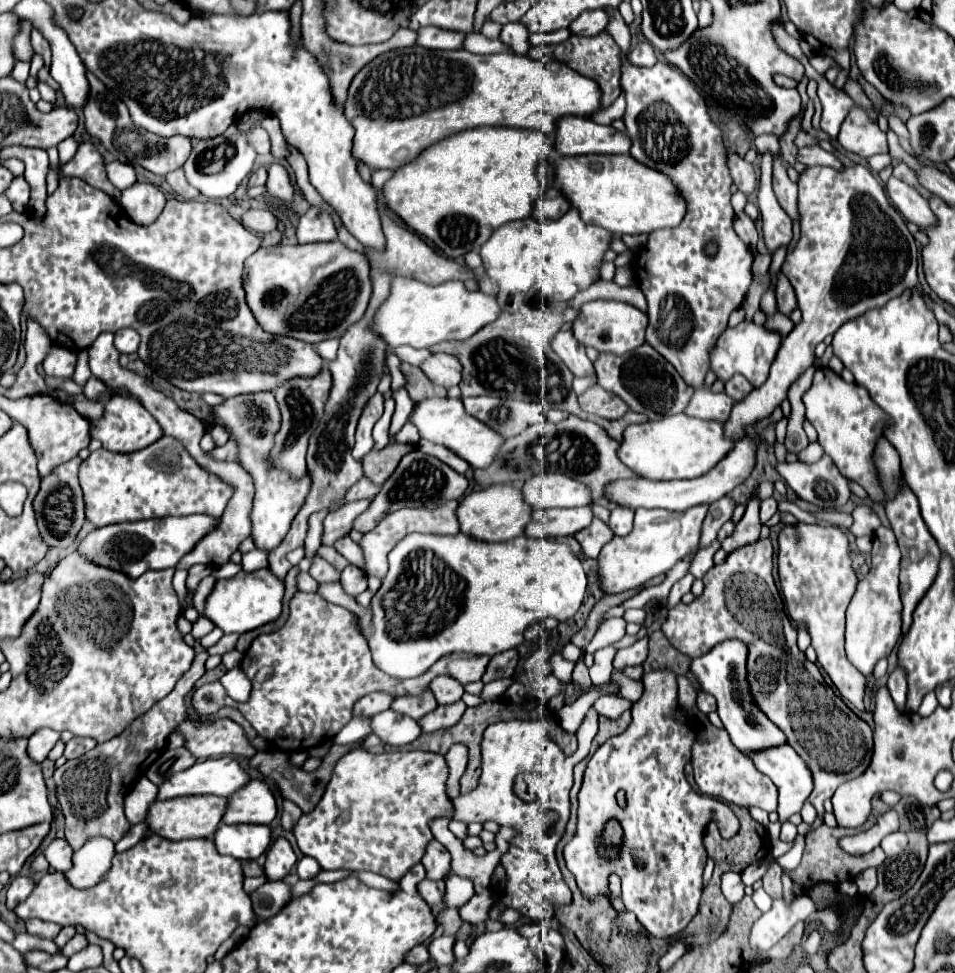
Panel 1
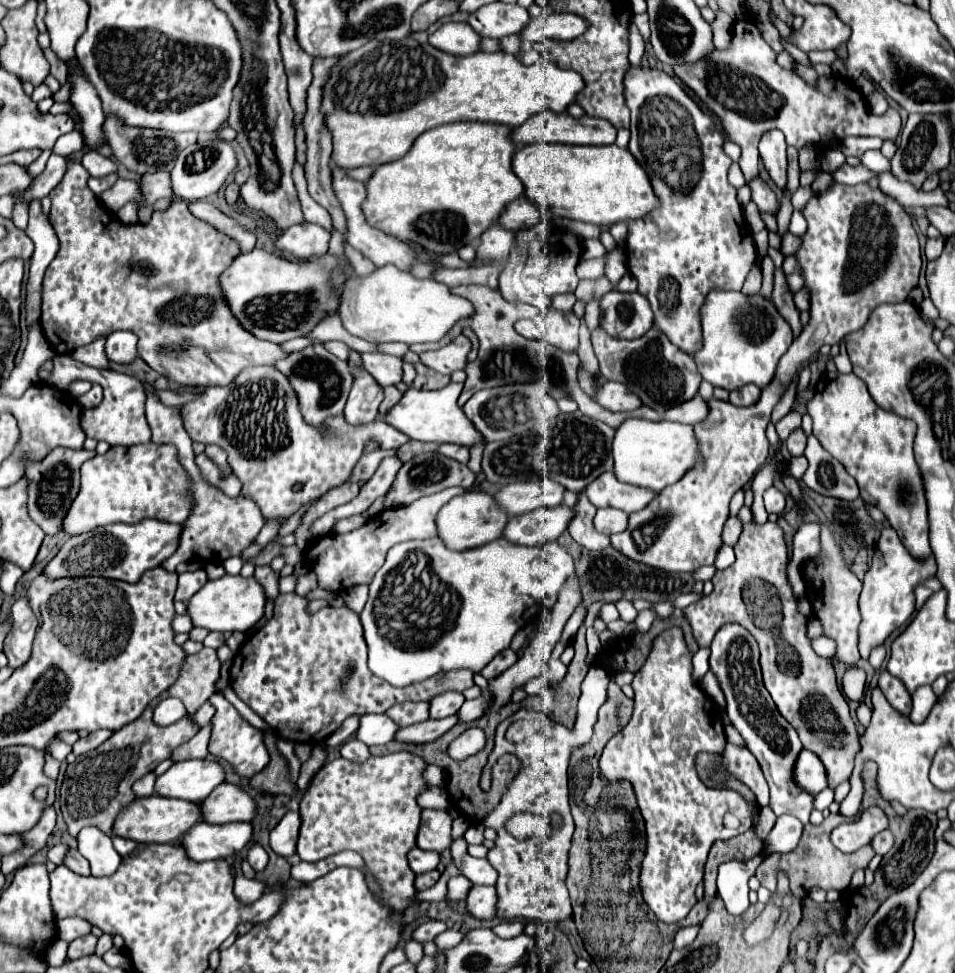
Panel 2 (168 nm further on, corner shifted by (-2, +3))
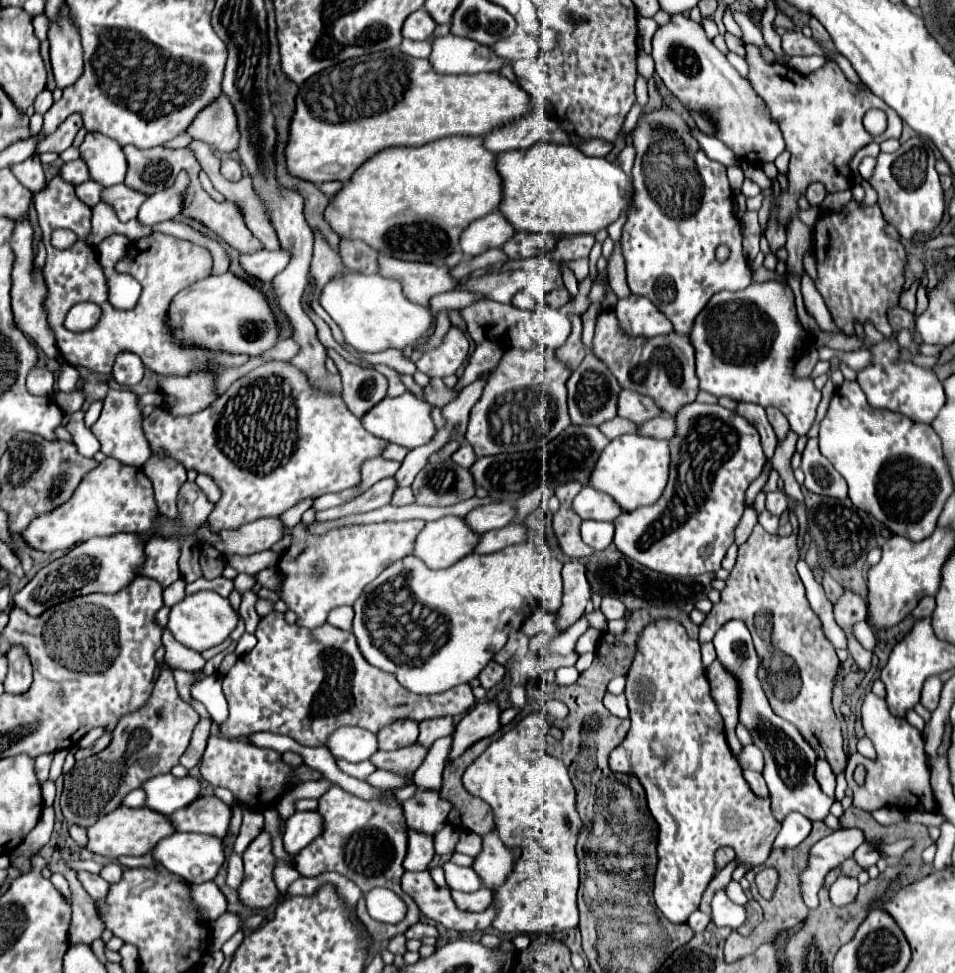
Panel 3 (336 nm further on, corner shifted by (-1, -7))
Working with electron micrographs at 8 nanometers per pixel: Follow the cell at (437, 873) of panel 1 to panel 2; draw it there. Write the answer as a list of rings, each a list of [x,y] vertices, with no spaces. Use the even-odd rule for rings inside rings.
[[[422,810],[420,830],[416,836],[418,846],[424,850],[436,850],[436,852],[450,848],[452,844],[450,826],[452,826],[452,818],[448,810]]]

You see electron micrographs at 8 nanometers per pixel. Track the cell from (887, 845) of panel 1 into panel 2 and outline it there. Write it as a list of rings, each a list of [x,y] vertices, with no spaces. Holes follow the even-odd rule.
[[[888,830],[876,834],[876,836],[870,840],[872,850],[874,850],[876,854],[880,854],[880,856],[884,856],[884,854],[892,848],[892,844],[894,844],[894,838],[892,838],[892,832],[888,832]]]

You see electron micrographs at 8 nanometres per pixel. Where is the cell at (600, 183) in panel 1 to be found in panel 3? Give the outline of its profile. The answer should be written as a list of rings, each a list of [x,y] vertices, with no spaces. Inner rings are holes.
[[[537,142],[525,150],[509,150],[497,154],[497,172],[503,178],[503,202],[499,212],[517,228],[539,234],[597,234],[613,224],[623,212],[633,208],[631,178],[607,158],[589,158],[575,146],[559,146],[549,142]]]

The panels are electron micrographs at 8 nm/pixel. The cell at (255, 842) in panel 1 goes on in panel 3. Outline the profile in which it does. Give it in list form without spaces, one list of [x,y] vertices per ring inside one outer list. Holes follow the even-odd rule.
[[[175,832],[169,838],[163,838],[159,846],[155,846],[153,858],[161,862],[167,870],[173,874],[185,878],[187,882],[193,884],[203,884],[209,880],[215,880],[219,868],[225,862],[225,846],[221,838],[209,836],[209,834],[185,834],[185,832]]]

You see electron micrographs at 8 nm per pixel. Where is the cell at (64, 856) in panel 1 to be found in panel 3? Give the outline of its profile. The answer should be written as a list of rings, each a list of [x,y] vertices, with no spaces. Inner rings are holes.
[[[77,872],[77,880],[83,884],[83,888],[87,890],[87,894],[93,898],[93,900],[99,900],[107,894],[109,890],[109,884],[99,876],[99,874],[91,874],[91,872]]]

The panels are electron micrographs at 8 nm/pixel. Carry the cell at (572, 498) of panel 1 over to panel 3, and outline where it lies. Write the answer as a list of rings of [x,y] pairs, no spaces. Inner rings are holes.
[[[495,502],[475,508],[471,514],[465,516],[467,524],[471,524],[477,532],[489,532],[511,524],[517,518],[517,510],[507,502]]]

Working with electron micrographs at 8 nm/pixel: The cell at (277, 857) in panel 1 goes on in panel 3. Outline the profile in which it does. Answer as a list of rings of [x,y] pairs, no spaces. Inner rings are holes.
[[[295,812],[285,822],[287,824],[283,834],[283,846],[293,856],[301,852],[323,830],[323,820],[319,818],[319,812]]]

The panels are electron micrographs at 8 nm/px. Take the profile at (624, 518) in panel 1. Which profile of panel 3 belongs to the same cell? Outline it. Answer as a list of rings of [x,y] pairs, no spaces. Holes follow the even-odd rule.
[[[585,520],[581,524],[581,538],[587,546],[595,550],[605,550],[613,542],[615,526],[613,522],[597,522],[597,520]]]

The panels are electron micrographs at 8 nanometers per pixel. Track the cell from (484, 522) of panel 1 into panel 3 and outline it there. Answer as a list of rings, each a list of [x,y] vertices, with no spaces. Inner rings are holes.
[[[443,516],[435,522],[425,524],[425,528],[419,532],[413,554],[417,558],[421,558],[433,570],[447,568],[447,566],[455,564],[457,560],[465,558],[467,554],[471,554],[475,550],[475,546],[479,544],[479,540],[481,540],[481,534],[471,530],[471,526],[465,522],[465,518],[461,518],[461,516]]]

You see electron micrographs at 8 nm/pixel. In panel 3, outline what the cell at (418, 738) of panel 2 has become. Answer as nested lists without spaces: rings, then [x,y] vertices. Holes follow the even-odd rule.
[[[419,742],[411,744],[411,746],[405,746],[405,748],[399,748],[399,750],[377,750],[373,756],[371,756],[371,762],[377,766],[377,768],[385,768],[385,770],[391,770],[391,772],[397,772],[397,774],[403,774],[403,776],[409,776],[423,764],[425,756],[427,756],[427,748],[421,746]]]

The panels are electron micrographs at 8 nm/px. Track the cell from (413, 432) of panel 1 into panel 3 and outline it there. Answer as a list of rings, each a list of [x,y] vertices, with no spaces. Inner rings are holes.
[[[271,362],[251,370],[243,378],[235,380],[233,386],[213,404],[191,416],[171,416],[169,412],[155,408],[155,412],[143,420],[143,430],[153,446],[153,452],[165,450],[185,468],[205,472],[219,484],[223,496],[209,514],[209,524],[215,532],[223,528],[233,530],[239,524],[259,518],[281,516],[305,498],[317,498],[329,492],[353,488],[361,482],[363,462],[381,456],[389,446],[387,440],[369,434],[361,426],[361,420],[343,406],[341,398],[331,398],[329,394],[311,390],[307,378],[303,378],[297,370],[291,370],[289,362]]]

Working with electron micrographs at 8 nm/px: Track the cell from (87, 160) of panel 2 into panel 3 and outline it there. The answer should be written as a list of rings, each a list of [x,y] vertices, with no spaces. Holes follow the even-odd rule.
[[[73,160],[73,162],[63,164],[61,174],[63,174],[63,178],[65,178],[69,184],[73,184],[73,186],[91,180],[91,174],[89,174],[87,164],[85,164],[83,160]]]

